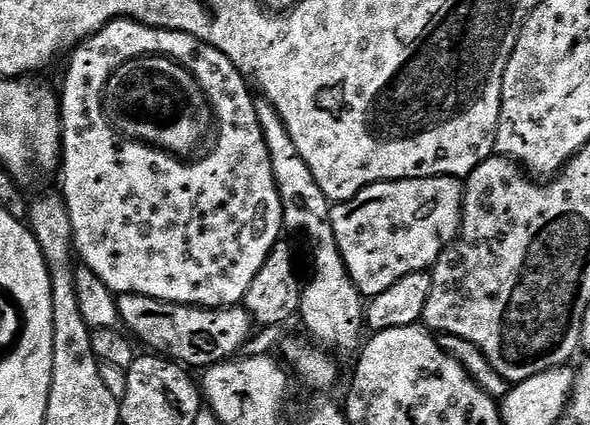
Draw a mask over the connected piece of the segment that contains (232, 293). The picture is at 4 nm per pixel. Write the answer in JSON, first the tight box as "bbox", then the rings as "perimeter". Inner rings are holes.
{"bbox":[60,19,284,309],"perimeter":[[[114,19],[114,20],[112,20],[112,22],[110,22],[110,23],[109,23],[109,24],[108,24],[108,25],[104,25],[104,26],[103,26],[103,27],[102,27],[102,28],[100,28],[100,29],[99,29],[99,31],[98,31],[98,32],[97,32],[97,33],[96,33],[96,34],[94,34],[94,35],[92,35],[92,36],[90,36],[90,38],[89,38],[89,39],[85,39],[85,40],[84,40],[84,41],[83,41],[83,42],[82,42],[82,43],[79,43],[79,44],[78,44],[78,46],[77,46],[77,47],[75,47],[75,48],[73,48],[73,51],[72,51],[72,54],[71,54],[71,55],[70,55],[70,56],[69,56],[69,58],[70,58],[70,57],[71,57],[71,59],[70,59],[70,64],[68,64],[68,65],[67,65],[67,67],[66,67],[66,80],[64,80],[64,81],[63,81],[63,83],[62,83],[62,91],[61,91],[61,90],[60,90],[60,114],[61,114],[61,117],[62,117],[62,158],[61,158],[61,160],[60,160],[60,176],[61,176],[61,175],[62,175],[62,188],[60,188],[60,194],[61,194],[61,196],[62,196],[62,198],[63,198],[63,199],[65,199],[65,201],[66,201],[66,208],[67,208],[67,209],[68,209],[68,213],[69,213],[69,214],[70,214],[70,220],[71,220],[71,221],[72,221],[72,233],[73,233],[73,234],[74,234],[74,245],[73,245],[73,248],[74,248],[74,250],[75,250],[75,252],[76,252],[76,255],[77,255],[77,258],[78,258],[78,259],[79,259],[79,260],[81,260],[81,262],[82,262],[82,263],[83,263],[83,264],[84,264],[84,265],[85,265],[85,267],[87,267],[87,268],[88,268],[88,269],[92,269],[92,273],[96,273],[96,277],[100,277],[100,281],[104,281],[104,285],[108,285],[108,289],[109,289],[109,290],[110,290],[110,291],[112,291],[112,292],[115,292],[115,293],[117,293],[117,294],[118,294],[118,295],[143,295],[143,296],[144,296],[144,297],[152,297],[152,298],[153,298],[153,299],[159,299],[159,300],[160,300],[160,301],[164,301],[164,302],[165,302],[165,303],[182,303],[182,304],[184,304],[184,305],[185,305],[185,307],[209,307],[209,308],[211,308],[211,309],[213,309],[213,308],[216,308],[216,307],[237,307],[237,306],[239,306],[239,304],[241,304],[241,303],[242,303],[242,302],[243,302],[243,300],[245,300],[245,297],[246,297],[246,294],[247,294],[247,293],[248,293],[248,285],[252,285],[252,277],[256,277],[256,273],[260,273],[260,269],[261,269],[261,268],[262,268],[262,266],[263,266],[263,265],[264,265],[264,261],[265,261],[265,260],[266,260],[266,259],[267,259],[267,258],[268,258],[268,257],[269,257],[269,256],[270,256],[270,252],[271,252],[271,251],[273,251],[273,249],[274,249],[274,246],[275,246],[275,245],[277,245],[277,243],[279,243],[279,242],[280,242],[280,236],[281,236],[281,235],[278,235],[278,234],[280,234],[280,233],[281,233],[281,234],[283,234],[283,231],[284,231],[284,228],[283,228],[283,225],[282,225],[282,202],[281,202],[281,201],[280,201],[280,193],[279,193],[279,192],[278,192],[278,190],[277,190],[277,189],[276,189],[276,181],[275,181],[275,180],[274,180],[274,174],[273,174],[273,173],[272,173],[272,161],[271,161],[271,160],[270,160],[270,158],[269,158],[269,157],[268,157],[268,149],[267,149],[267,148],[266,148],[266,142],[265,142],[265,141],[264,141],[264,133],[263,133],[263,132],[262,132],[262,130],[261,130],[261,129],[260,129],[260,121],[259,121],[259,120],[258,120],[258,118],[257,118],[257,117],[256,117],[256,109],[255,109],[255,108],[254,108],[254,105],[255,105],[255,102],[256,102],[256,99],[255,99],[255,96],[254,96],[254,97],[252,97],[252,96],[250,96],[250,91],[249,91],[249,89],[248,89],[248,88],[246,88],[246,86],[248,86],[248,80],[247,80],[247,78],[246,78],[246,76],[245,76],[245,75],[243,75],[243,74],[242,74],[242,72],[241,72],[241,71],[239,71],[239,69],[238,69],[238,66],[237,66],[237,65],[236,65],[236,64],[235,64],[235,63],[234,63],[234,62],[232,62],[232,60],[231,60],[231,59],[230,59],[230,58],[228,58],[228,56],[226,56],[226,55],[225,55],[225,54],[224,54],[224,53],[220,53],[220,52],[219,52],[219,51],[217,51],[217,50],[216,50],[216,48],[214,48],[214,47],[211,47],[211,46],[210,46],[210,44],[209,44],[209,43],[202,43],[202,42],[201,42],[201,41],[200,41],[200,40],[199,40],[199,39],[197,39],[197,38],[196,38],[196,37],[192,37],[192,36],[191,36],[191,35],[189,35],[189,34],[188,34],[188,33],[184,33],[184,32],[183,32],[183,31],[165,31],[165,30],[164,30],[164,29],[160,29],[160,28],[159,28],[159,27],[149,27],[149,26],[148,26],[148,25],[144,25],[144,24],[143,24],[143,23],[138,23],[138,22],[136,22],[136,20],[134,20],[134,19]],[[145,55],[165,55],[165,56],[166,56],[166,58],[167,58],[167,59],[172,59],[172,60],[174,60],[174,62],[175,62],[175,63],[179,63],[179,64],[180,64],[180,65],[181,65],[181,66],[182,66],[182,67],[186,67],[186,68],[187,68],[187,69],[188,69],[188,70],[189,70],[189,71],[190,71],[190,72],[191,72],[191,73],[192,73],[192,77],[193,77],[193,78],[194,78],[194,79],[195,79],[195,81],[196,81],[196,82],[198,82],[198,84],[199,84],[199,85],[200,85],[200,89],[201,89],[201,90],[202,90],[202,91],[203,91],[203,92],[204,92],[204,93],[205,93],[205,94],[206,94],[206,100],[207,100],[207,101],[209,101],[209,103],[210,103],[210,110],[211,110],[211,112],[212,112],[212,119],[213,119],[213,122],[214,122],[214,123],[215,123],[215,124],[216,124],[216,134],[215,134],[215,135],[214,135],[214,136],[213,136],[213,139],[214,139],[214,138],[215,138],[215,139],[214,139],[214,148],[212,148],[212,149],[211,149],[211,151],[210,151],[210,152],[208,152],[208,153],[207,153],[207,155],[206,155],[206,156],[204,156],[204,157],[203,157],[203,159],[198,159],[198,158],[195,158],[195,159],[194,159],[194,160],[193,160],[193,161],[187,161],[187,160],[186,160],[186,159],[185,159],[185,158],[182,158],[182,157],[179,157],[179,156],[176,156],[176,155],[172,155],[172,154],[170,154],[170,152],[168,152],[168,151],[159,151],[159,150],[158,150],[158,148],[156,148],[156,147],[151,147],[151,146],[150,146],[150,144],[148,144],[148,143],[139,143],[139,142],[138,142],[138,140],[137,140],[137,139],[128,139],[128,138],[125,138],[125,137],[123,137],[123,136],[121,136],[121,135],[119,135],[119,134],[118,134],[118,132],[117,132],[117,131],[115,131],[115,129],[114,129],[114,125],[113,125],[113,123],[111,123],[111,122],[110,122],[110,118],[108,118],[108,117],[107,117],[107,115],[106,115],[106,113],[105,113],[105,110],[104,110],[104,96],[105,96],[105,93],[106,93],[106,86],[107,86],[107,85],[108,85],[108,81],[109,81],[109,80],[110,80],[110,78],[111,78],[111,77],[112,77],[112,73],[116,73],[116,69],[117,69],[117,68],[118,68],[118,67],[119,67],[119,66],[120,66],[120,65],[124,65],[124,64],[125,64],[125,63],[127,63],[127,62],[128,62],[128,61],[132,61],[132,60],[133,60],[133,59],[139,59],[139,58],[140,58],[140,57],[144,57],[144,56],[145,56]]]}

